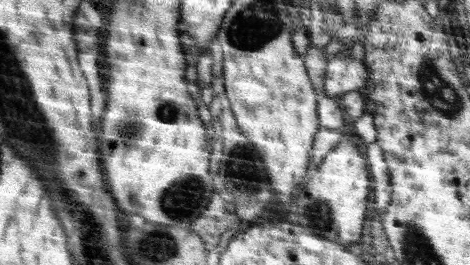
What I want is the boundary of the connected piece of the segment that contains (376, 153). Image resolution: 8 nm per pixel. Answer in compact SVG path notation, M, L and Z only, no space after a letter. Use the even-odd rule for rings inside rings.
M377 142L367 143L367 156L373 177L374 212L382 216L392 200L391 172L384 150Z

